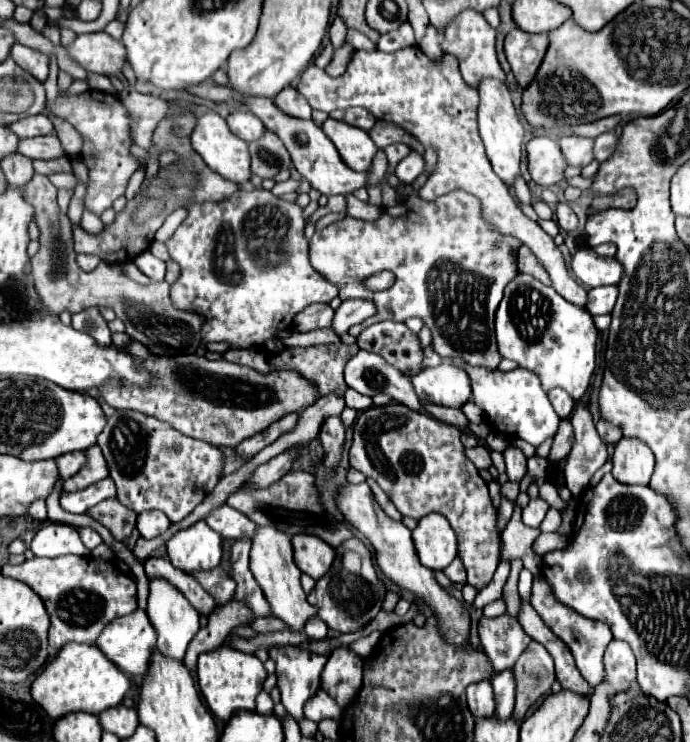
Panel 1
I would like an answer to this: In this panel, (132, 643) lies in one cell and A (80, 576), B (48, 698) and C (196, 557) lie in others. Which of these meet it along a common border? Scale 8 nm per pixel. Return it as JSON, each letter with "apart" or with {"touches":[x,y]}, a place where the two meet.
{"A":{"touches":[111,622]},"B":{"touches":[112,661]},"C":"apart"}

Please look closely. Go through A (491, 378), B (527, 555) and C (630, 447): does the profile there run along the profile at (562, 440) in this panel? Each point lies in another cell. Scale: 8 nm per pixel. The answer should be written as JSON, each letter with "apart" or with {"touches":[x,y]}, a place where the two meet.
{"A":{"touches":[558,427]},"B":"apart","C":"apart"}

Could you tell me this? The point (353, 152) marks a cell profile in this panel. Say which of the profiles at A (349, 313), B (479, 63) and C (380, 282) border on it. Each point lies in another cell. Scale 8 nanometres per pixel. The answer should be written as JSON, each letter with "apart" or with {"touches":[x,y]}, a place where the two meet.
{"A":"apart","B":"apart","C":"apart"}

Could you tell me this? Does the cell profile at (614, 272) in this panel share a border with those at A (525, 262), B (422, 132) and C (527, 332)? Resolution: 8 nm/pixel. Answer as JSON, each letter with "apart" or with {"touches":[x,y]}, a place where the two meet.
{"A":"apart","B":{"touches":[577,280]},"C":"apart"}

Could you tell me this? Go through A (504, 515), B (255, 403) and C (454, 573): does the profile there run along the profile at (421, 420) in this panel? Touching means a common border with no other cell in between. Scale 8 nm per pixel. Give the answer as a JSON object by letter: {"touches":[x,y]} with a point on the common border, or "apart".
{"A":{"touches":[495,523]},"B":"apart","C":{"touches":[464,568]}}

